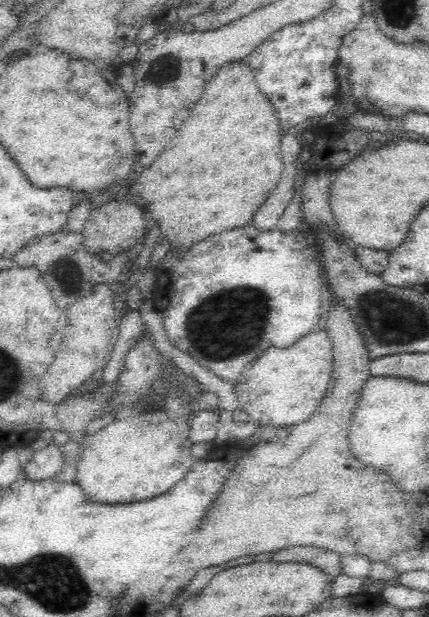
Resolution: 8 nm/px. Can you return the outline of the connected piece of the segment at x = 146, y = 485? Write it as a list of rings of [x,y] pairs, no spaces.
[[[151,410],[147,413],[131,414],[121,420],[112,420],[97,432],[81,438],[80,442],[82,448],[75,483],[93,502],[125,504],[125,502],[159,496],[167,492],[173,484],[177,484],[191,470],[196,461],[192,455],[191,441],[189,441],[189,423],[185,419],[169,419],[163,410]]]

